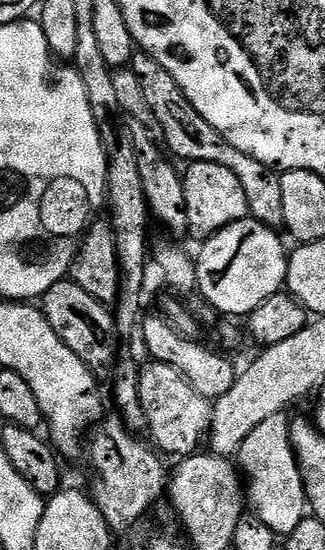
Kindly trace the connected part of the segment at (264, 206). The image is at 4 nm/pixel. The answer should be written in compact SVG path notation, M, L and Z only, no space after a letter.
M145 52L135 53L132 69L140 80L141 87L144 88L145 99L148 100L153 115L163 129L165 149L175 159L183 158L183 163L186 164L191 162L224 164L224 168L231 170L236 175L236 180L244 184L244 192L250 205L249 217L271 228L285 227L284 195L280 188L279 171L273 166L260 164L260 160L248 156L248 152L240 152L240 148L224 140L224 136L216 132L216 128L212 128L212 124L208 124L208 120L204 120L204 116L196 112L196 108L192 108L180 84L176 84L175 78L172 77L172 72L168 72L168 68L164 68L164 64L157 62L153 56Z

